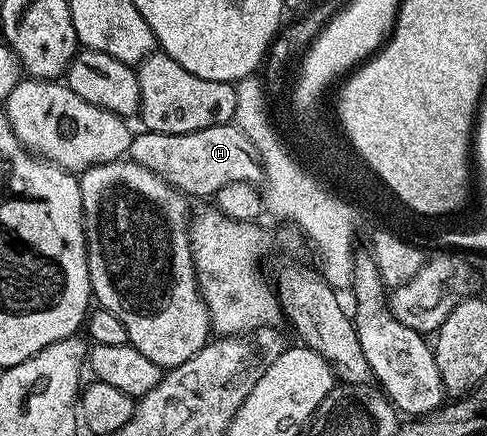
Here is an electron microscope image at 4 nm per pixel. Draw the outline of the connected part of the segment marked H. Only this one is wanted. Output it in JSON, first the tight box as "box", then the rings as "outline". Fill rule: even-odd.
{"box":[128,123,263,197],"outline":[[[233,123],[178,135],[142,130],[134,134],[129,146],[128,158],[134,163],[143,165],[143,169],[151,169],[151,173],[163,177],[163,181],[167,181],[186,197],[192,195],[213,197],[219,189],[223,189],[223,185],[228,183],[243,181],[257,185],[263,179],[257,150]]]}

